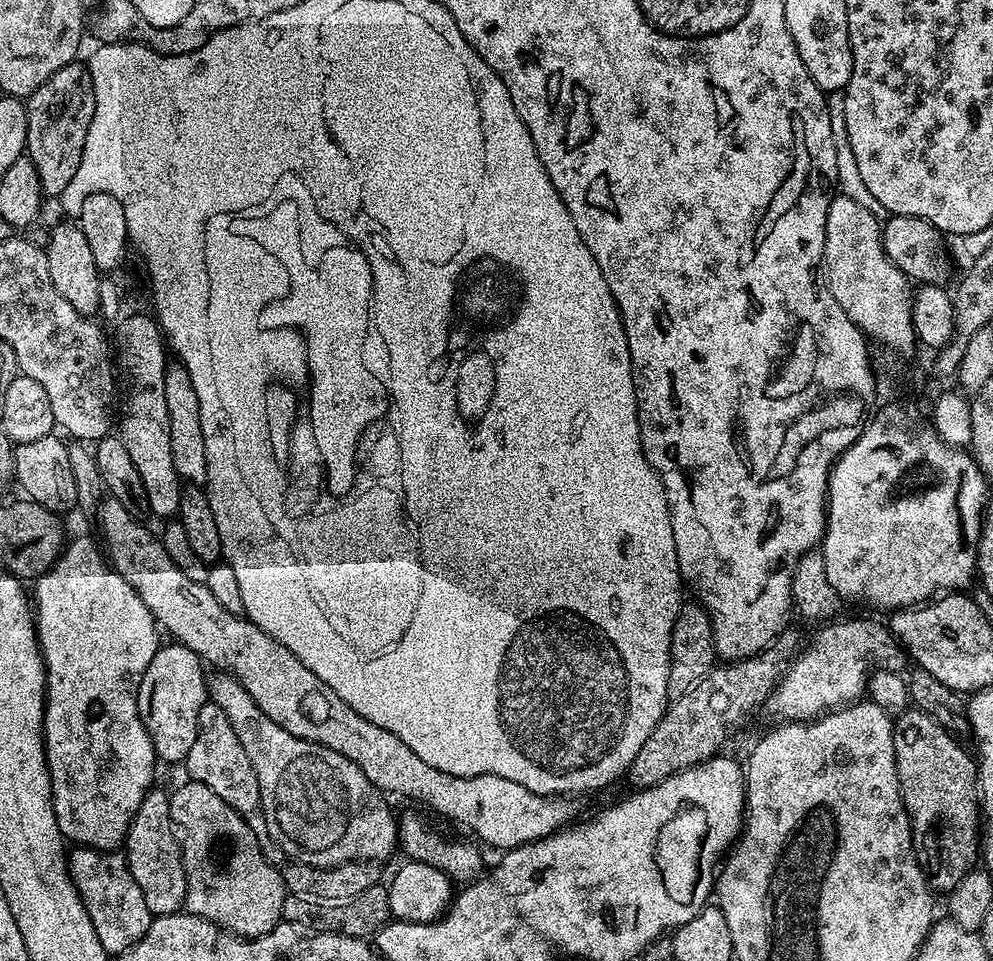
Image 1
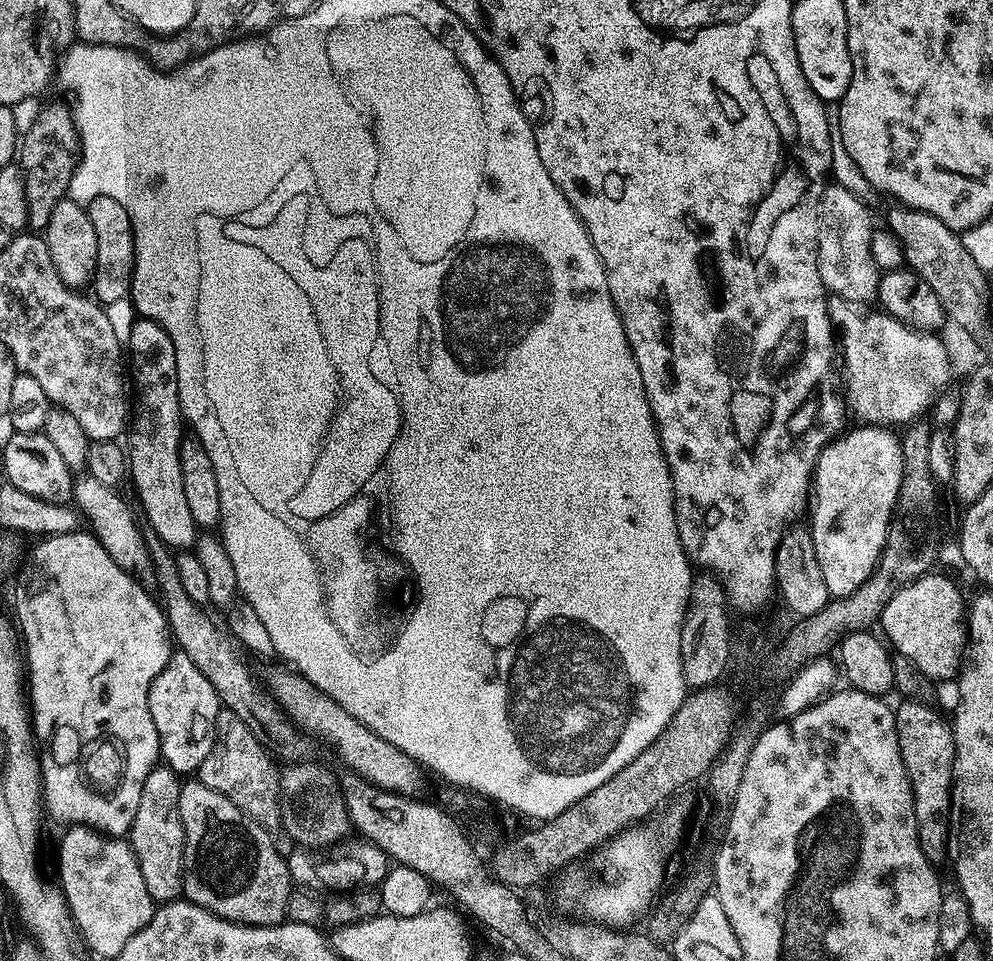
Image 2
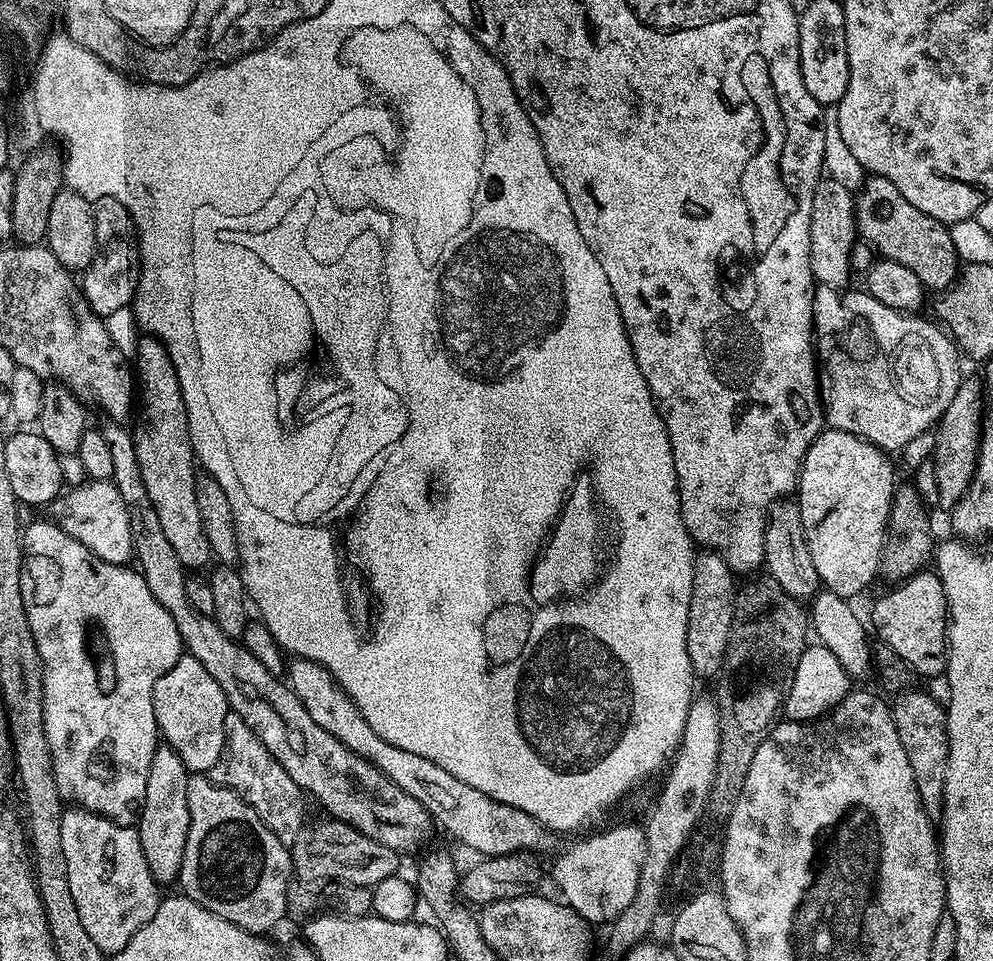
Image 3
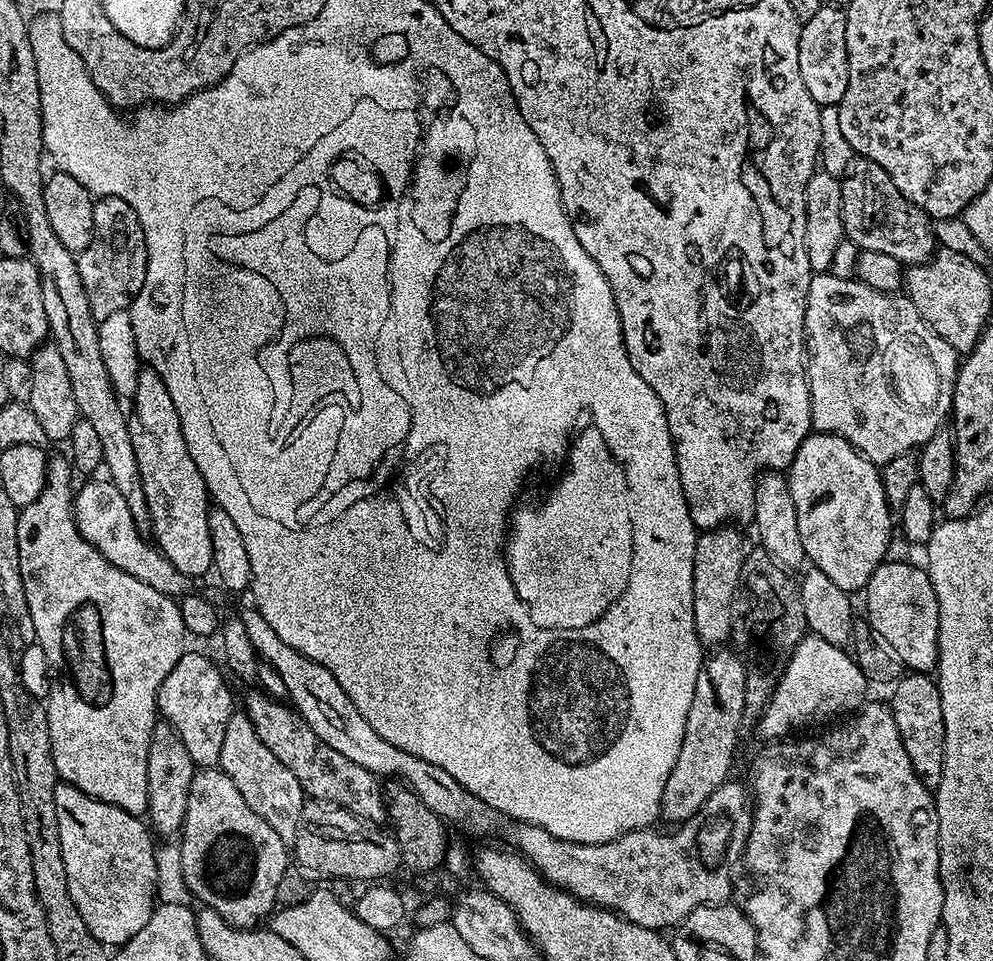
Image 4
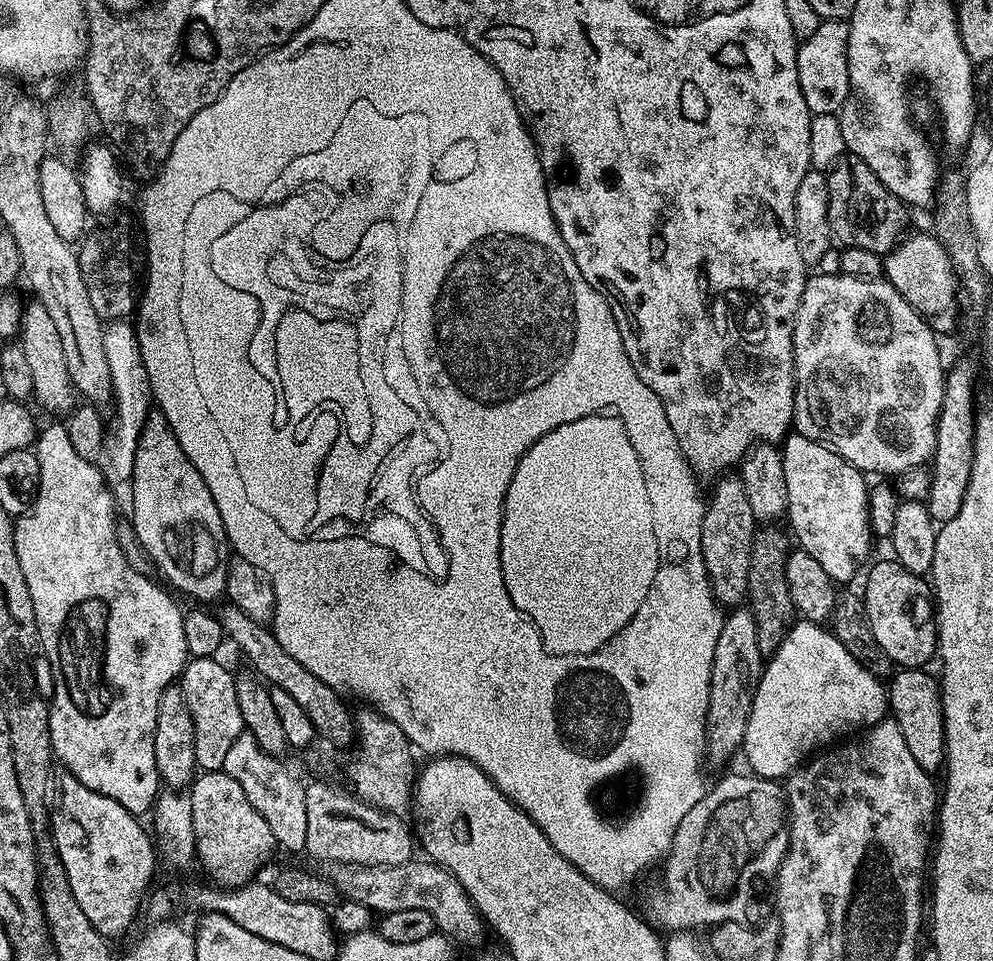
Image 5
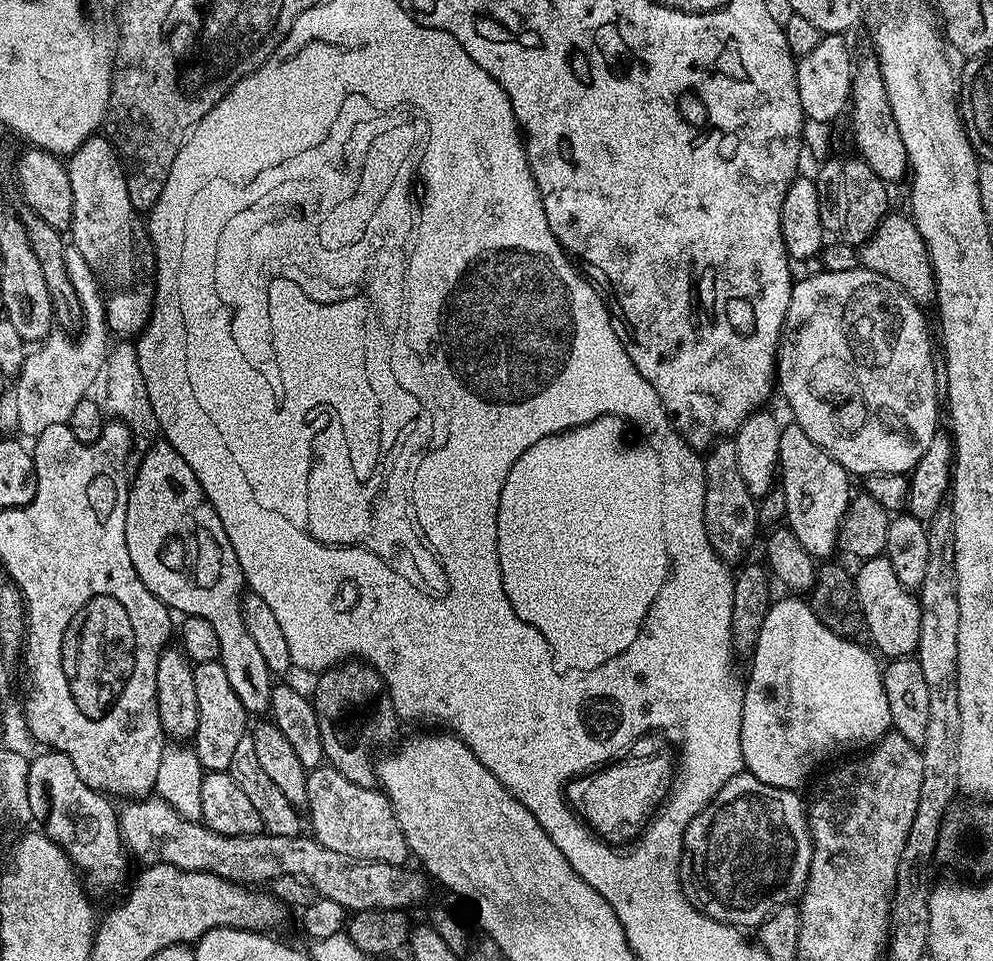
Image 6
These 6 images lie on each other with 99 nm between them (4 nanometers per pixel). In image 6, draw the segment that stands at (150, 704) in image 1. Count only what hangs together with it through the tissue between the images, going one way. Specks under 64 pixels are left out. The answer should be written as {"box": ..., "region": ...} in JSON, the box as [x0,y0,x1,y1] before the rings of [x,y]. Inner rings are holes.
{"box":[194,660,249,772],"region":[[[219,660],[195,665],[194,691],[198,693],[198,730],[194,737],[198,762],[205,772],[227,772],[234,749],[242,742],[249,727],[249,713],[245,712],[242,702],[238,702],[238,694],[230,687],[226,670],[222,670]]]}

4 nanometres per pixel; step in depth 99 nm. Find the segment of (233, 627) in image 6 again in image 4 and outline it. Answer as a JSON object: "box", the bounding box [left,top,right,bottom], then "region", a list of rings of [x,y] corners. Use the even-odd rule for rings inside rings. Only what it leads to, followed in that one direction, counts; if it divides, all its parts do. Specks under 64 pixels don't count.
{"box":[128,366,212,578],"region":[[[144,366],[137,374],[137,388],[134,395],[136,413],[128,416],[130,442],[134,442],[134,458],[138,458],[138,474],[142,474],[142,490],[146,490],[146,506],[150,506],[152,519],[151,537],[155,547],[182,574],[199,578],[209,575],[212,566],[212,547],[210,546],[210,526],[206,524],[210,497],[198,466],[194,466],[194,458],[190,458],[190,450],[186,450],[186,438],[182,438],[182,426],[178,422],[178,410],[174,410],[174,400],[170,398],[170,390],[166,390],[166,382],[154,369]]]}

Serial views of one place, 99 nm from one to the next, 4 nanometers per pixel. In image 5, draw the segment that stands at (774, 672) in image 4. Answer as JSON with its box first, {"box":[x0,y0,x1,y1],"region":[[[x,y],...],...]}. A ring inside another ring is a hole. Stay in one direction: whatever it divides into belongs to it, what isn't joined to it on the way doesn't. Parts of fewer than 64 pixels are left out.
{"box":[746,522,797,654],"region":[[[776,522],[761,523],[756,529],[750,550],[750,578],[746,604],[754,618],[754,625],[757,626],[758,649],[763,654],[775,652],[797,615],[790,598],[790,586],[786,586],[786,558],[790,548],[790,536],[780,527]]]}

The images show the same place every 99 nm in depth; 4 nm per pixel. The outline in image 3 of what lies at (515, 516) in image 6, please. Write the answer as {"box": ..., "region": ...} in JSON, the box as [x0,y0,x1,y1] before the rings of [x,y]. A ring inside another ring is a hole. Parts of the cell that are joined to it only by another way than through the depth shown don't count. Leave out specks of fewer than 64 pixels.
{"box":[534,492,601,603],"region":[[[578,492],[565,503],[539,553],[534,584],[534,596],[537,601],[544,603],[560,600],[563,596],[579,597],[597,579],[601,571],[600,516],[596,513],[595,502],[586,493]]]}

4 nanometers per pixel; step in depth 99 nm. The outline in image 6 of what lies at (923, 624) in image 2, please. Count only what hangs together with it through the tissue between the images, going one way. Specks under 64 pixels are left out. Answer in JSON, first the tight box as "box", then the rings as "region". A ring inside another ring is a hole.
{"box":[854,555,922,658],"region":[[[885,555],[865,559],[859,566],[854,572],[856,597],[864,615],[867,639],[872,639],[871,647],[884,658],[912,656],[918,646],[918,626],[922,622],[917,593],[898,582],[898,574],[894,574]]]}

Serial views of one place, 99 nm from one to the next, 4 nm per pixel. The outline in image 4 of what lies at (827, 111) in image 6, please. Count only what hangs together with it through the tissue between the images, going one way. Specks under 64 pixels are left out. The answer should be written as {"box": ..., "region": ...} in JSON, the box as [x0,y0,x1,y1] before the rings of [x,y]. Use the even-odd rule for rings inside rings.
{"box":[798,3,848,106],"region":[[[825,3],[814,18],[803,21],[800,25],[800,41],[798,42],[798,70],[802,74],[802,82],[821,106],[839,105],[842,94],[846,94],[848,85],[848,59],[846,58],[846,11],[843,7]]]}

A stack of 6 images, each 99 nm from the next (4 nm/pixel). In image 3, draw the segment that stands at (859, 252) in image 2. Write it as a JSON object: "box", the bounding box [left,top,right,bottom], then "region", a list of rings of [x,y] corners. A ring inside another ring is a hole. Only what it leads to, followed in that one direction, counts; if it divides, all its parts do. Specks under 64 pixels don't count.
{"box":[810,178,856,289],"region":[[[822,178],[814,194],[814,206],[810,214],[810,266],[812,278],[817,285],[825,288],[843,289],[848,275],[853,275],[851,250],[856,245],[856,202],[853,189]]]}

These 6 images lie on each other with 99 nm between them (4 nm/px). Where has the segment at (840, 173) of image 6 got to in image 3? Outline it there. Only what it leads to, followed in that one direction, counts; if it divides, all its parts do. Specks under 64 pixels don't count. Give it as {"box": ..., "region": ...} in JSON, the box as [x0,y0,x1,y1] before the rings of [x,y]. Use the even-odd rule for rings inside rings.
{"box":[854,175,962,290],"region":[[[869,175],[855,193],[854,199],[856,202],[856,230],[859,239],[867,242],[869,248],[879,253],[883,259],[902,262],[902,266],[909,268],[913,274],[918,274],[925,289],[943,290],[955,284],[962,261],[956,255],[949,225],[930,218],[930,214],[922,214],[918,206],[910,206],[910,202],[906,202],[906,198],[898,194],[898,186],[894,186],[894,182],[881,176]]]}

